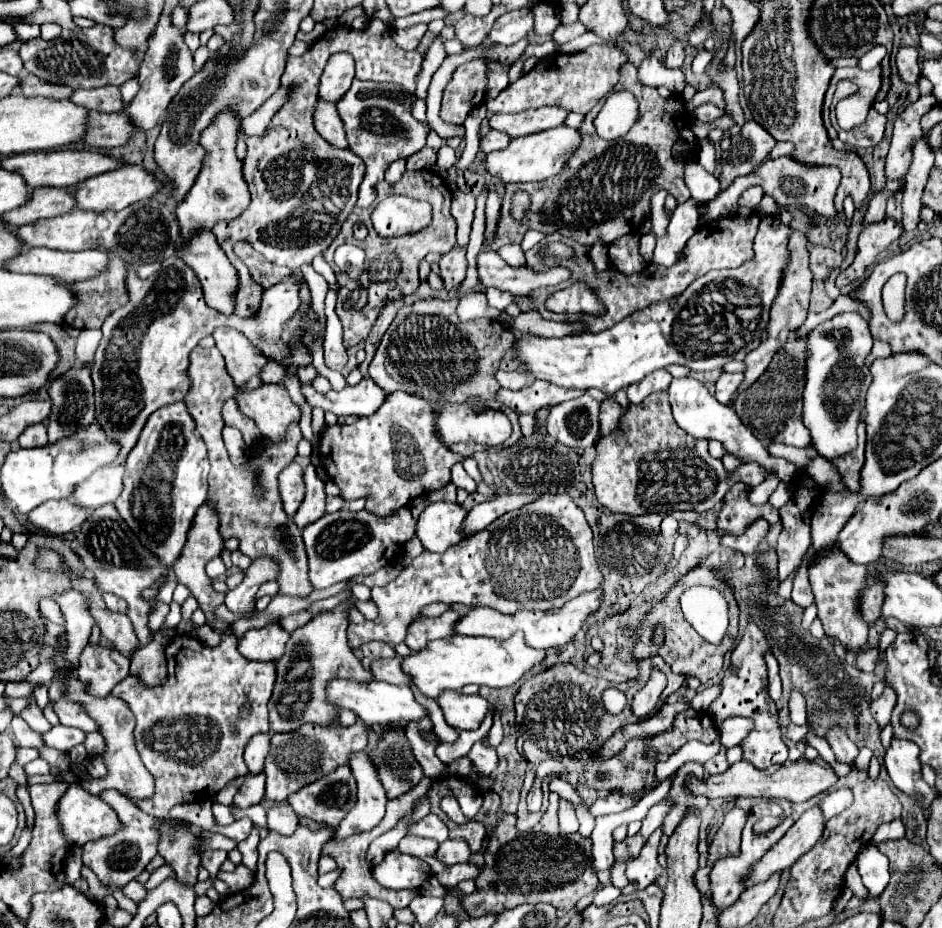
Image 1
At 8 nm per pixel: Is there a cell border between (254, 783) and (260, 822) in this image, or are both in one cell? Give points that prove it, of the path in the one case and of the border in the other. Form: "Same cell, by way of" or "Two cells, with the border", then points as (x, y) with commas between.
Two cells, with the border (234, 804), (239, 809), (247, 809), (248, 807), (251, 807), (253, 805), (260, 804)

